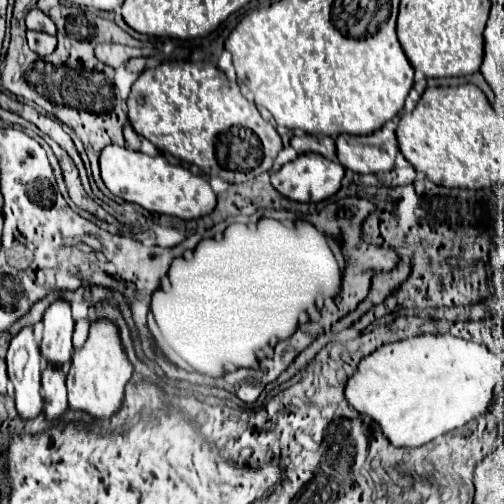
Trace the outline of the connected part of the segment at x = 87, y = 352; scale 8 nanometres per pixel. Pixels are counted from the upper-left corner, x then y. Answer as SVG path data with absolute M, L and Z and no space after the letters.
M98 320L90 326L88 340L80 350L72 354L72 364L66 376L68 408L82 410L92 418L104 420L114 416L124 400L124 386L132 376L132 364L128 362L118 338L118 328L108 320Z

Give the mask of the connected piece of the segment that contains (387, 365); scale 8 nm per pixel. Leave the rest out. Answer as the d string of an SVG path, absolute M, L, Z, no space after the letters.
M422 334L400 342L384 344L360 360L356 372L348 378L344 396L348 404L362 416L380 424L384 436L396 448L416 448L434 438L452 432L478 416L482 416L494 398L494 388L502 380L502 360L486 346L452 336L452 334Z

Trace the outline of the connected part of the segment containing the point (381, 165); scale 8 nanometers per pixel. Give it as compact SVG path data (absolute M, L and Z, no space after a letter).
M386 126L370 136L340 134L336 138L338 162L358 174L382 174L394 168L398 154L396 134Z

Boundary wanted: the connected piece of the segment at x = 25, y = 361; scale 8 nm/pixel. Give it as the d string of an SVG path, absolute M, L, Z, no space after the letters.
M34 328L20 330L6 354L8 376L14 386L14 404L22 420L32 420L42 412L40 396L40 346L34 338Z

